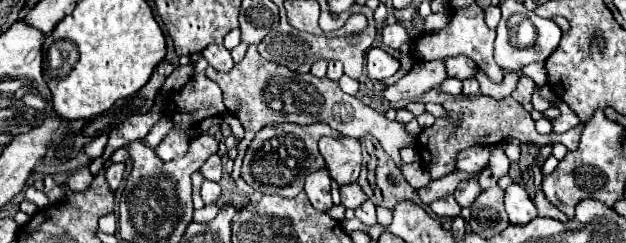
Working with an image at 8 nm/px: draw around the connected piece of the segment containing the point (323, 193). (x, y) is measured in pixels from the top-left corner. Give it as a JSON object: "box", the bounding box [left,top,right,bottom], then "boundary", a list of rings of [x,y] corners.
{"box":[304,169,334,211],"boundary":[[[320,169],[320,171],[306,175],[304,191],[306,191],[310,203],[318,211],[328,211],[334,207],[332,197],[330,197],[330,173],[328,173],[328,169]]]}

